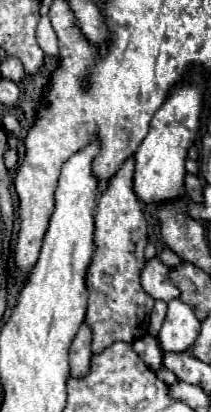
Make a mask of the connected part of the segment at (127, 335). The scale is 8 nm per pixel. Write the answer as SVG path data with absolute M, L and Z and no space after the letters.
M133 157L123 163L109 187L101 193L95 213L95 253L87 269L89 305L85 323L93 331L91 353L97 355L115 341L135 341L149 331L149 317L155 299L141 287L141 269L145 265L143 249L147 243L147 221L141 203L133 191Z

